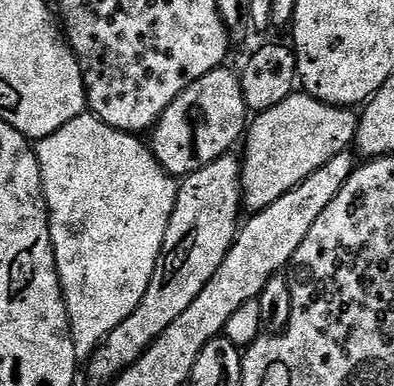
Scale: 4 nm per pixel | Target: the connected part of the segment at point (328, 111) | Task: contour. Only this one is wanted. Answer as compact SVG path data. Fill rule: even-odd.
M302 90L284 98L280 106L257 113L249 121L244 136L246 153L240 156L243 205L251 213L272 206L276 198L284 198L284 194L300 186L304 178L316 174L324 162L332 162L336 154L347 151L358 132L358 117L357 111L325 104Z

